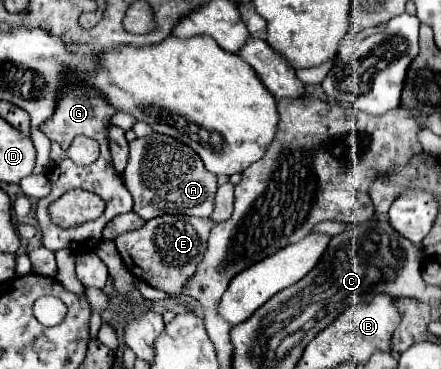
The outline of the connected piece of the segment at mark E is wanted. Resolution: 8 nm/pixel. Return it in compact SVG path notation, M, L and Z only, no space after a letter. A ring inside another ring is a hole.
M160 215L146 221L142 229L128 235L120 235L114 243L120 251L126 269L134 277L158 289L164 289L170 295L178 295L184 283L194 275L196 265L202 261L208 235L214 225L216 223L212 219L200 219L190 215ZM148 235L152 235L152 239Z

